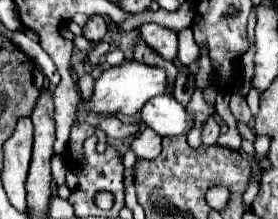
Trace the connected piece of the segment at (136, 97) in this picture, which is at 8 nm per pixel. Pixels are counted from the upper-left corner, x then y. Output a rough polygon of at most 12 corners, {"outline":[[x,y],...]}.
{"outline":[[136,61],[106,69],[74,123],[138,115],[162,95],[166,73]]}

